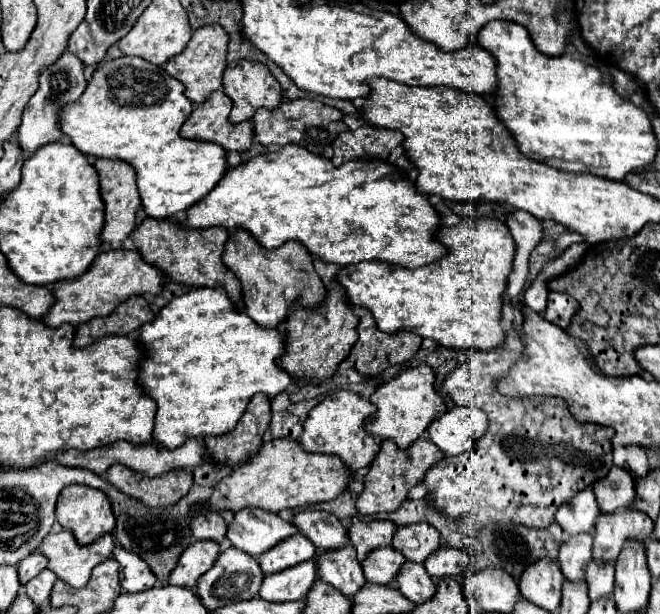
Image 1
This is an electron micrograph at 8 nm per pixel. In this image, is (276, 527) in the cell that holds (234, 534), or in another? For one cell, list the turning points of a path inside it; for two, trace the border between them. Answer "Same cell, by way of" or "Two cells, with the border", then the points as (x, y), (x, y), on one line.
Same cell, by way of (242, 542), (276, 531)

